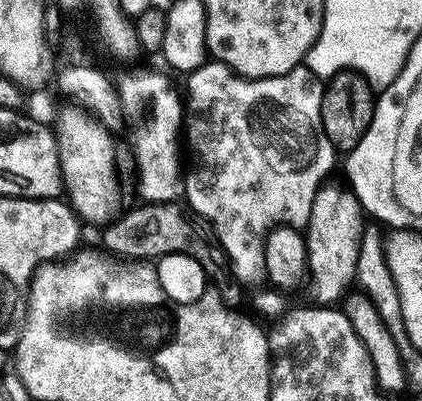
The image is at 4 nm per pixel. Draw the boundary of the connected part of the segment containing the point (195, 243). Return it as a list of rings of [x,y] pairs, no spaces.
[[[180,200],[166,204],[144,202],[139,206],[141,208],[132,208],[129,212],[127,209],[103,229],[103,232],[105,231],[103,247],[113,257],[167,258],[170,254],[182,253],[198,260],[213,283],[222,281],[225,276],[227,278],[226,257],[208,221],[186,207]]]

